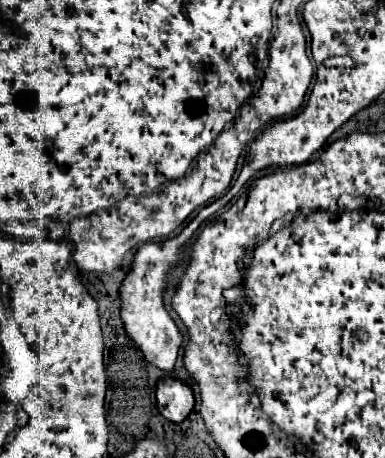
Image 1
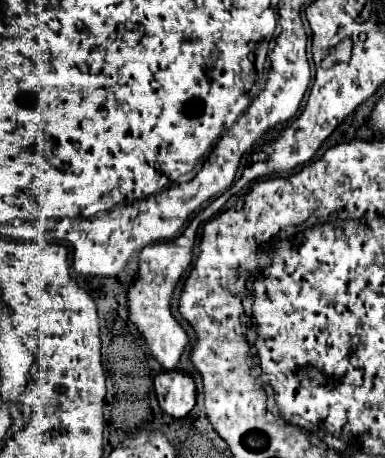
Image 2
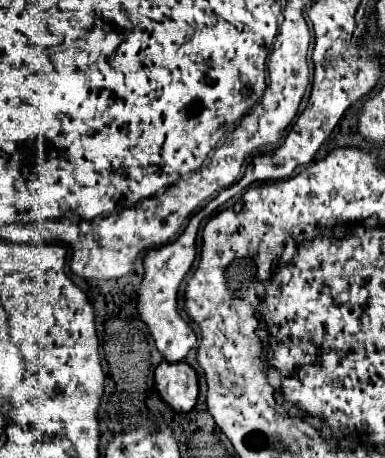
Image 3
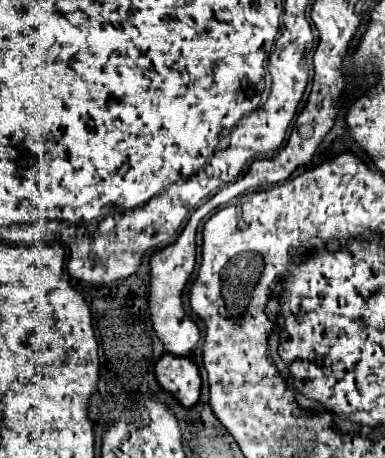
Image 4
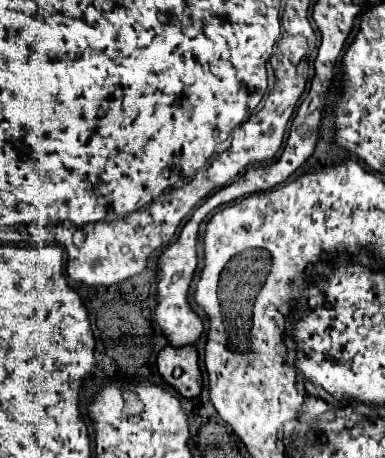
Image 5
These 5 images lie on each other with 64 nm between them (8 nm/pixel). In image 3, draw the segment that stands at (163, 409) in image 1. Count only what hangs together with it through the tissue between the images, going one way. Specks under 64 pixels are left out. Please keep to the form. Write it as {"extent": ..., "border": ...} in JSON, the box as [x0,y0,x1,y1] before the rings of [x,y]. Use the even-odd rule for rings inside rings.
{"extent":[156,364,198,412],"border":[[[160,364],[156,368],[156,388],[160,398],[174,412],[190,412],[198,398],[198,376],[196,372],[180,364]]]}

